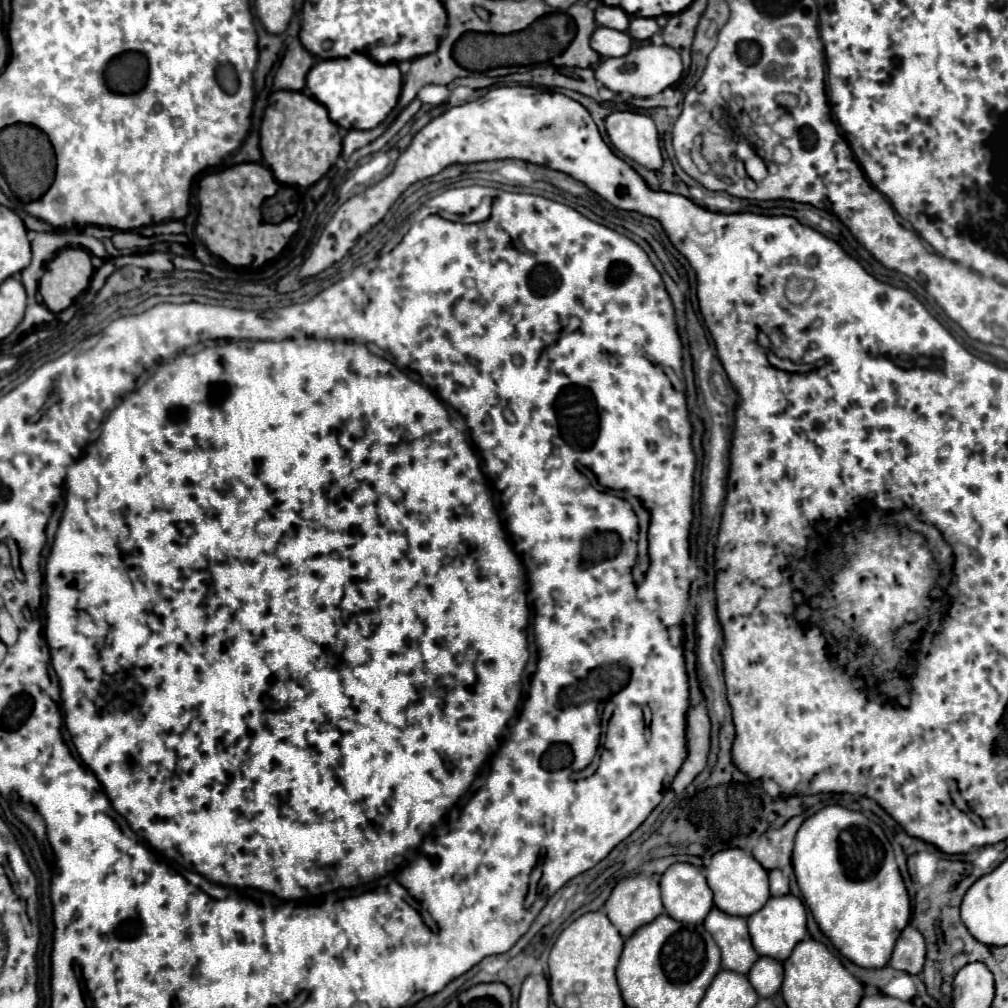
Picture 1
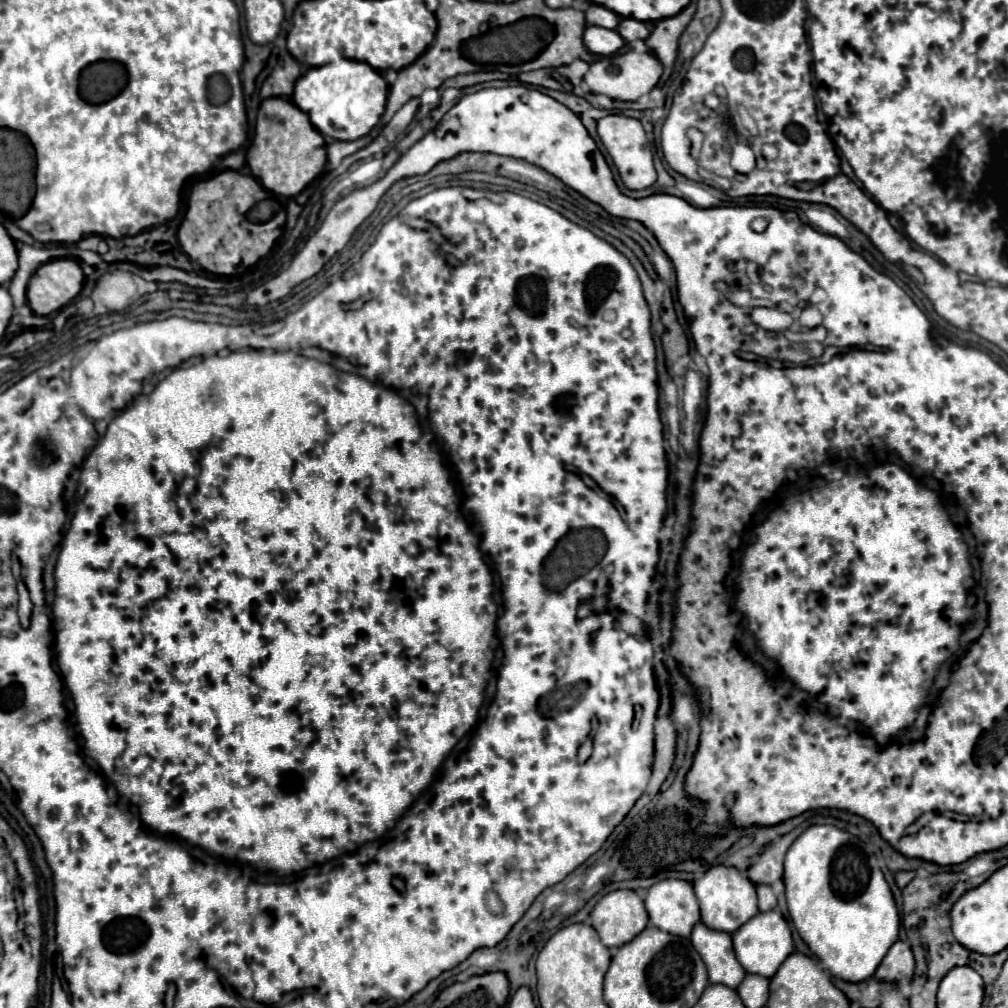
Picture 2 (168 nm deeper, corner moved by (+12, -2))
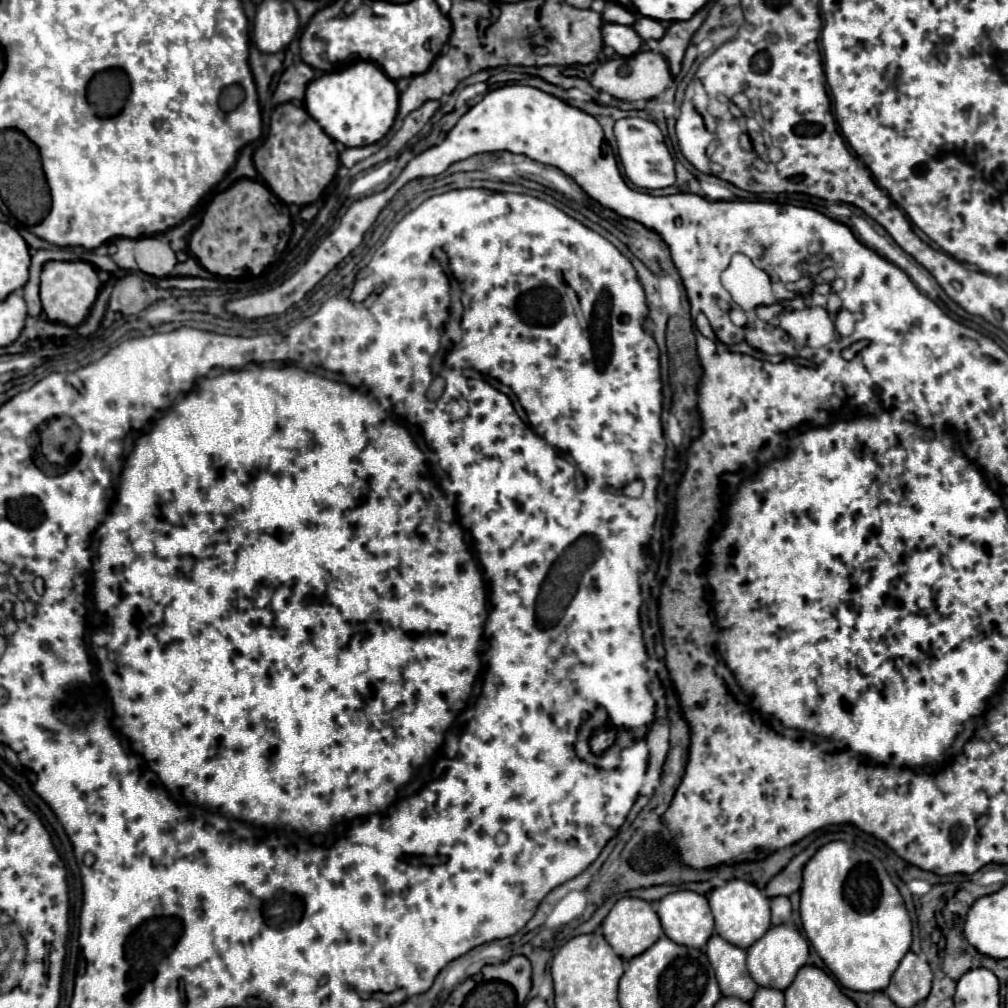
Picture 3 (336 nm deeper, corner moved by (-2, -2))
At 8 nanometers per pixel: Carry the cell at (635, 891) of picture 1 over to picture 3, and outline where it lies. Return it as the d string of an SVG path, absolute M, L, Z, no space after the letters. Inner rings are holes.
M626 896L626 898L620 898L608 912L606 920L602 922L602 934L616 954L620 954L624 960L630 960L634 958L634 954L642 954L646 946L652 946L662 936L662 926L660 926L658 914L654 912L648 900Z

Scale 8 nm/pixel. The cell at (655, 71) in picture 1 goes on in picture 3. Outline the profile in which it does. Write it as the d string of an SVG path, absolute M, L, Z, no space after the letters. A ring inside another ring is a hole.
M638 52L634 56L628 58L612 58L602 62L594 76L592 76L592 86L596 90L608 92L610 96L618 98L618 100L650 100L658 94L662 94L666 90L666 86L670 84L672 74L668 68L668 62L662 58L662 54L656 52Z

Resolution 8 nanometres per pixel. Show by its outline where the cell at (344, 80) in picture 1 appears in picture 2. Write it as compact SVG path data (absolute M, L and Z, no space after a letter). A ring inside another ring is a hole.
M340 60L310 68L302 78L296 80L296 90L292 94L294 104L308 114L312 126L324 136L334 140L356 140L366 136L384 114L388 84L384 76L366 62Z

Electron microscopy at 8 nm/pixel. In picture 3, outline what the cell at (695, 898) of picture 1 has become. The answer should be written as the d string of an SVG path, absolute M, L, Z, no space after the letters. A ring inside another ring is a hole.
M678 890L656 902L664 934L684 946L702 948L714 932L714 918L704 894Z

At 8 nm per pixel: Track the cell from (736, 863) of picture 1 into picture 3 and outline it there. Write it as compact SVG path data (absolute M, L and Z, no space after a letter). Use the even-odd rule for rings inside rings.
M734 878L728 880L722 888L714 888L708 892L708 902L714 914L714 922L718 922L718 928L714 932L728 942L734 942L736 946L748 948L754 938L760 938L770 928L770 898L746 880Z

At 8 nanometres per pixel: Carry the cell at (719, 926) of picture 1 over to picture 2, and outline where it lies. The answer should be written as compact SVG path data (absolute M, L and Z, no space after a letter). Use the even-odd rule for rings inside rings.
M698 922L692 930L690 940L696 946L700 958L704 958L710 984L724 984L732 988L740 986L746 972L734 956L730 934L710 930Z

